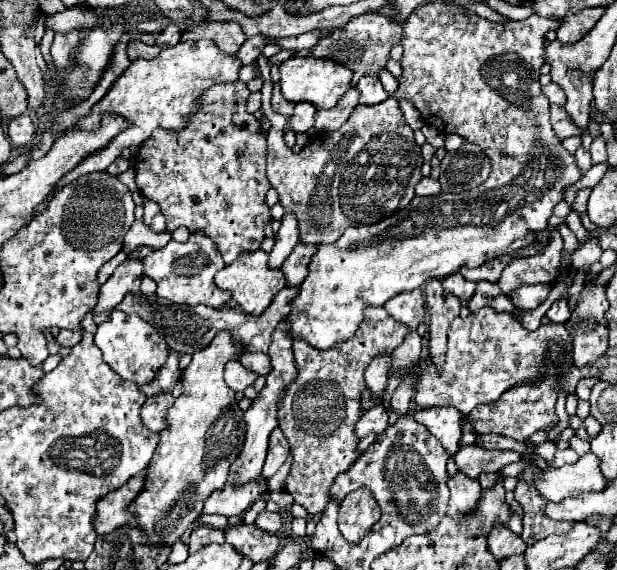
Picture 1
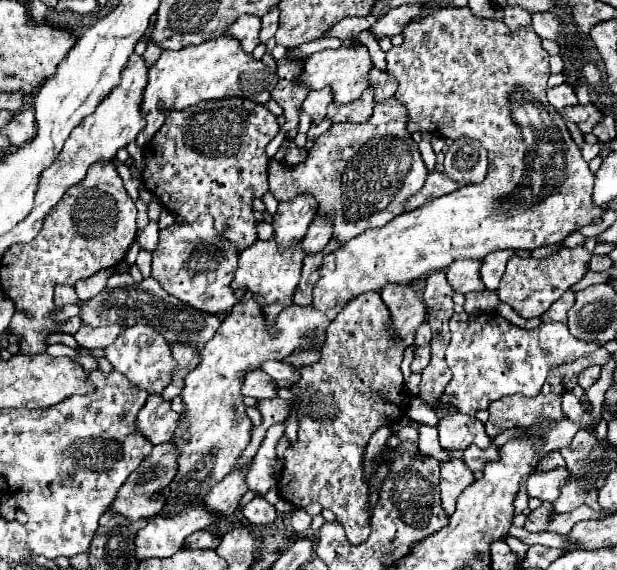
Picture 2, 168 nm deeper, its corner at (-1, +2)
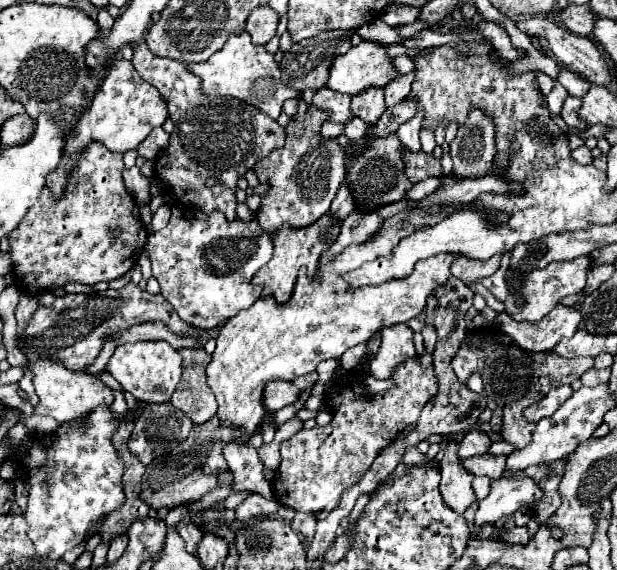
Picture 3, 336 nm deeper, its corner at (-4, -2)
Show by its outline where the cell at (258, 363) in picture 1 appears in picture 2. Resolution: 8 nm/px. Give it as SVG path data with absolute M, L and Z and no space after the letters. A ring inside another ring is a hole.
M268 360L268 362L264 362L262 366L260 366L260 370L264 370L278 386L284 386L284 388L288 388L288 386L292 386L294 382L298 382L298 372L290 366L290 364L286 364L286 362L276 362L276 360Z

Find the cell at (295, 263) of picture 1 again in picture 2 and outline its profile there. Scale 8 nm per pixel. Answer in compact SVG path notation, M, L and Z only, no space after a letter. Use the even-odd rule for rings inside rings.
M324 218L312 220L306 236L302 238L304 254L310 256L310 254L316 254L316 252L324 250L324 246L330 242L330 238L332 238L332 224L330 224L330 220L324 220Z

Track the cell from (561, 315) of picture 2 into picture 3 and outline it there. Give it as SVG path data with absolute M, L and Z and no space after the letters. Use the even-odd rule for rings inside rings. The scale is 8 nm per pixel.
M557 304L553 312L543 316L543 320L531 322L517 322L505 312L499 312L495 318L495 326L505 334L513 336L517 346L527 352L551 352L561 338L571 338L577 332L577 324L581 322L579 310L571 306Z

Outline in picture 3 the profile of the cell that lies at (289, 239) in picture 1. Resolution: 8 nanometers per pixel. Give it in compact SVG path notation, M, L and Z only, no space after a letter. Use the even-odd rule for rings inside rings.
M309 106L303 120L291 116L285 126L285 144L255 164L253 170L259 182L269 184L269 190L261 194L261 206L257 210L259 226L265 232L277 232L283 224L289 224L293 228L309 226L329 210L345 178L343 146L337 140L323 138L319 132L329 116L331 112L317 106Z

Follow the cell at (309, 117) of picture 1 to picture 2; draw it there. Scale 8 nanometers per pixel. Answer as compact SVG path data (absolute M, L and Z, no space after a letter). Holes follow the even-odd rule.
M328 88L318 90L318 92L310 90L302 104L302 110L312 118L312 124L320 124L326 116L326 108L330 102L332 102L332 92Z

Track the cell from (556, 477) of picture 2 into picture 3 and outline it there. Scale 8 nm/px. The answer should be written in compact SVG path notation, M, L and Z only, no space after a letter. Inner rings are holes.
M531 478L493 480L489 496L479 502L479 510L475 514L475 534L479 534L481 526L485 524L495 524L503 516L509 516L517 510L533 508L533 504L541 498L543 492Z

